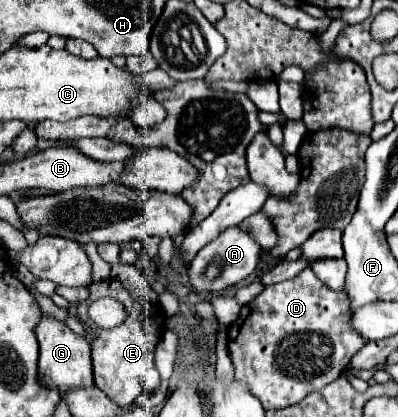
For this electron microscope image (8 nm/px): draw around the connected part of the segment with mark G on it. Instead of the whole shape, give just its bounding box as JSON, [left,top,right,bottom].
[36,314,92,392]

